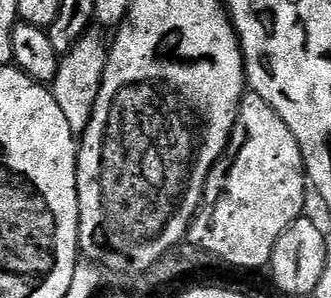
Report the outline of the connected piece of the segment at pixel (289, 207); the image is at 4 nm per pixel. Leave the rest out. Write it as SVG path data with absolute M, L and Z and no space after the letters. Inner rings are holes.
M250 91L242 98L240 110L240 129L246 132L246 138L226 173L226 182L222 185L222 194L210 213L210 221L195 220L188 234L189 240L199 249L208 251L218 257L219 262L235 265L238 269L263 269L270 264L278 241L296 224L298 218L307 212L306 189L308 193L308 178L306 176L306 161L300 151L300 143L296 135L288 129L288 123L264 99Z

